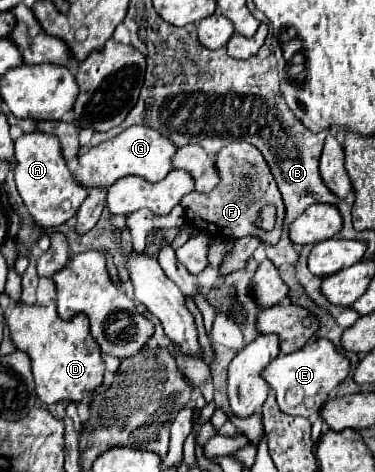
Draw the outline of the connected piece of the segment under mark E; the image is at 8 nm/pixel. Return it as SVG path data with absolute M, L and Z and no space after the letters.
M319 338L313 344L303 346L299 352L279 354L265 370L263 378L271 388L275 388L277 404L285 414L291 416L315 416L325 406L329 392L339 386L351 372L351 360L339 352L331 340Z

